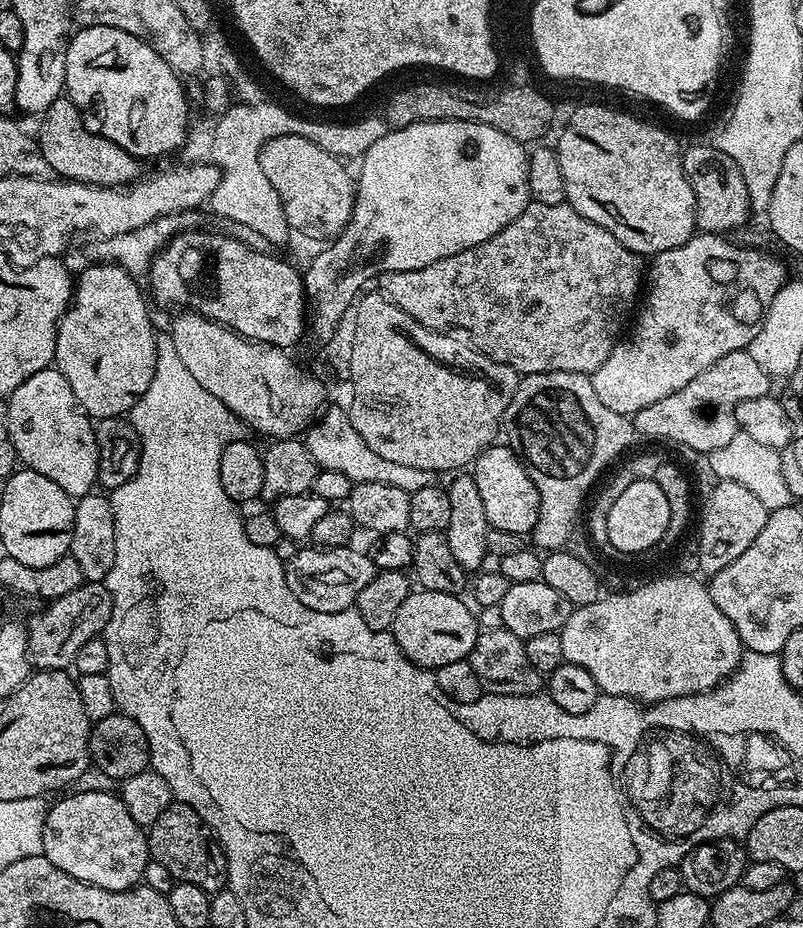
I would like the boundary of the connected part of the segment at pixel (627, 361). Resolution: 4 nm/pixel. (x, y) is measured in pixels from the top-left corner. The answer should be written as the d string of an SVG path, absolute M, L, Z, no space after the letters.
M698 232L682 246L651 257L649 264L652 265L646 268L642 307L635 313L632 333L630 328L627 335L617 340L614 350L610 350L610 358L590 374L594 394L598 394L598 399L614 410L614 414L635 417L638 410L659 402L666 394L674 394L674 390L682 390L686 382L694 382L694 378L698 378L706 366L714 366L718 358L745 351L754 334L758 334L774 294L778 294L786 282L784 264L768 252L736 246L726 240L729 239L717 233Z

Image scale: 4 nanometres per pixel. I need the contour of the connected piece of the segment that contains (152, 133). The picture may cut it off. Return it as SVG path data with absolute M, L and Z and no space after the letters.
M90 26L89 28L81 27L68 41L66 50L66 78L64 86L66 89L67 99L74 102L74 106L80 111L82 122L86 130L114 142L114 146L122 146L131 156L135 156L141 162L152 160L155 156L168 156L171 152L176 152L184 144L184 139L188 136L188 96L184 93L184 84L181 77L162 58L153 50L145 40L139 40L134 34L126 34L126 30L114 30L114 26Z

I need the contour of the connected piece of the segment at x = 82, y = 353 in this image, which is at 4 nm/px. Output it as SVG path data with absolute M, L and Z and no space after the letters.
M95 262L89 263L87 265L89 268L85 270L81 276L77 275L74 280L74 291L72 294L72 302L69 304L68 309L64 311L62 314L62 318L60 319L60 325L58 326L58 330L56 331L56 358L54 361L54 366L59 372L62 374L62 378L66 378L66 382L70 382L70 390L74 390L74 398L80 404L80 407L84 409L85 412L88 413L89 417L95 418L96 420L101 420L102 418L110 418L111 416L124 416L125 414L131 413L132 407L136 405L138 402L138 398L142 398L142 394L146 394L146 389L150 386L150 378L154 378L154 366L156 365L156 338L158 335L157 329L152 329L152 316L148 313L148 304L149 301L146 299L144 301L144 296L140 293L140 288L138 285L137 277L132 276L126 270L122 270L118 267L117 264L97 264Z

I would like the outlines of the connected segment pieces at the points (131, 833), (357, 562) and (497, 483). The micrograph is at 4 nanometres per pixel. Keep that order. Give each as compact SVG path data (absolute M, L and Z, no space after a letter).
M72 792L64 795L59 797L61 800L56 805L53 803L49 807L46 814L42 830L44 857L54 862L58 870L70 874L70 878L78 878L102 890L121 892L127 888L137 887L143 881L144 871L150 859L148 838L145 829L141 828L138 822L134 822L134 818L130 818L130 810L126 810L119 795L111 792Z
M304 546L301 552L287 557L284 573L286 586L294 593L294 598L302 602L302 606L310 606L310 610L319 612L341 612L355 605L358 594L362 594L370 578L374 578L378 569L368 556L367 551L359 552L356 546L347 548L317 548Z
M507 446L496 447L485 448L474 461L474 475L482 497L482 506L486 509L486 518L495 531L497 528L500 532L531 533L538 522L538 490L530 474L524 469L523 460Z

